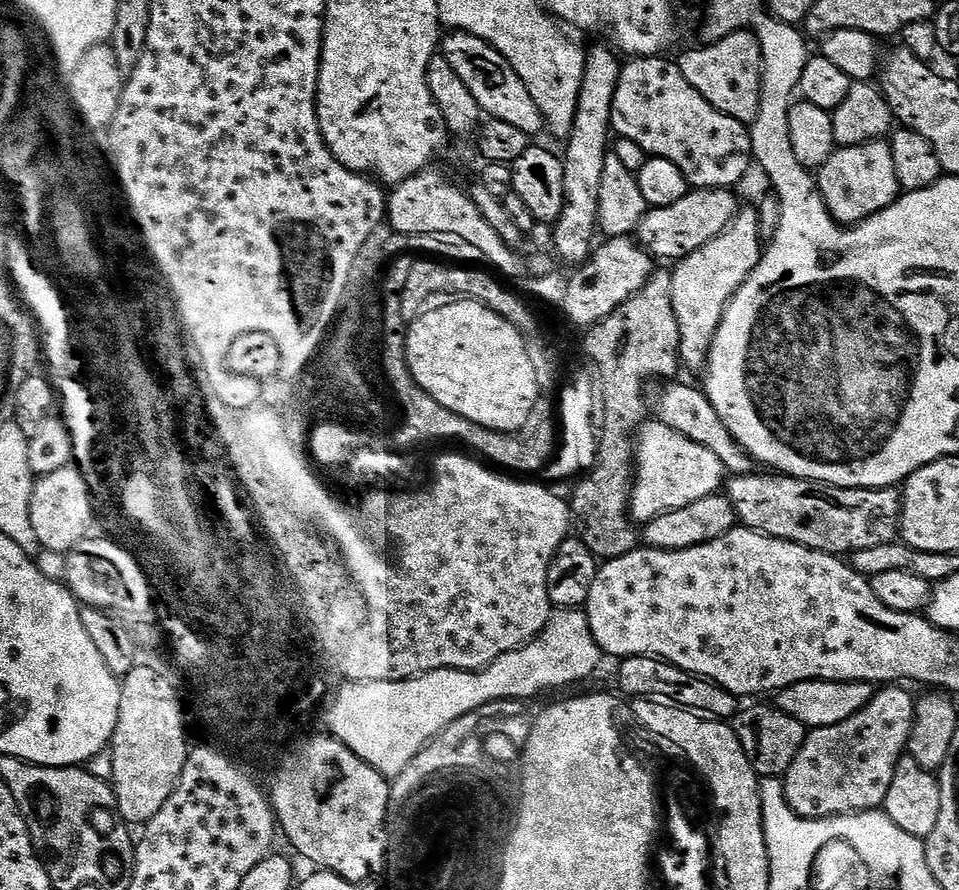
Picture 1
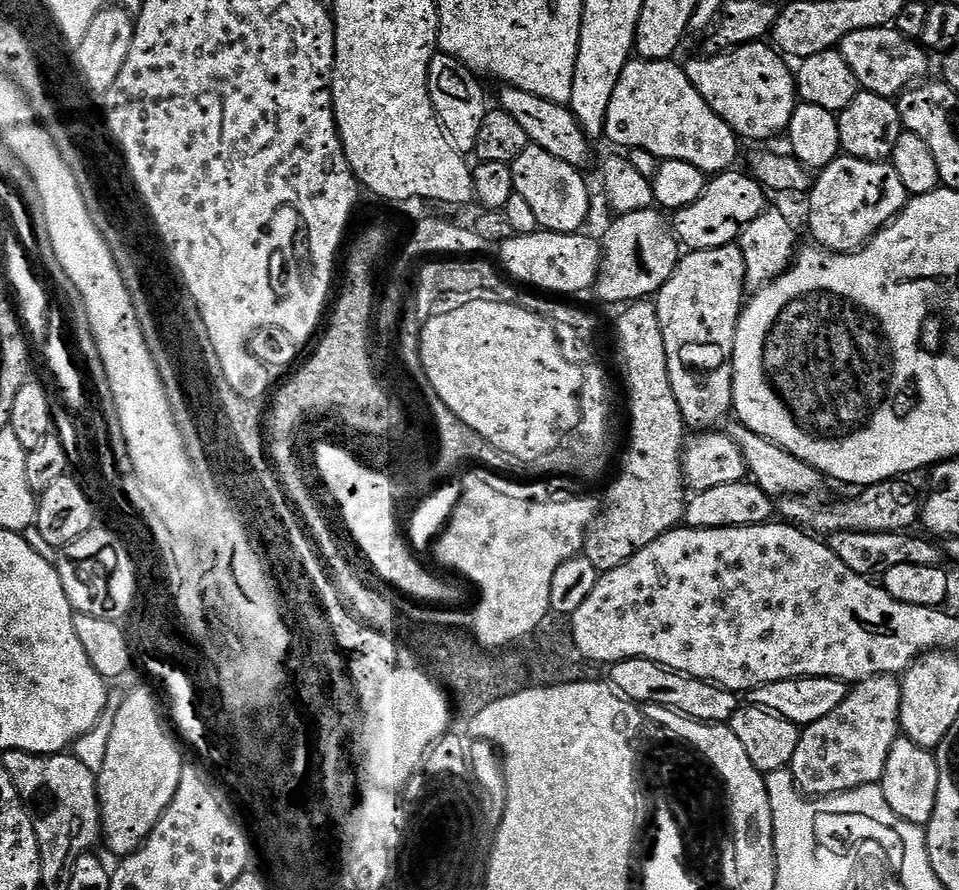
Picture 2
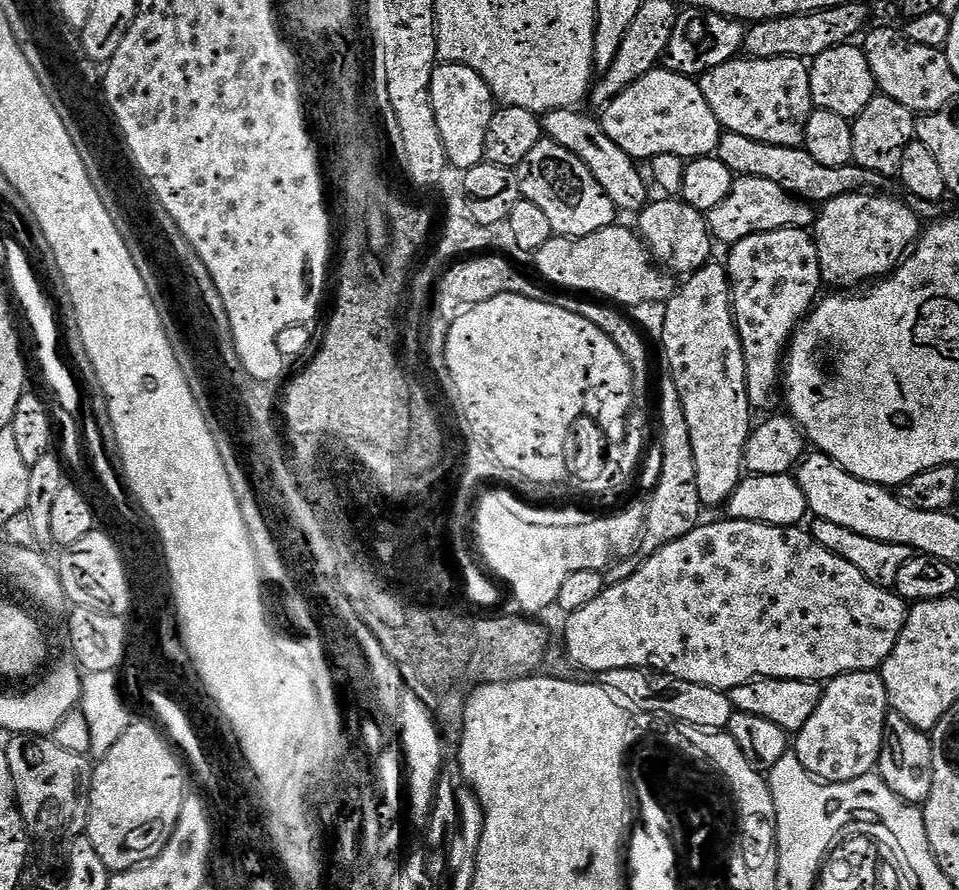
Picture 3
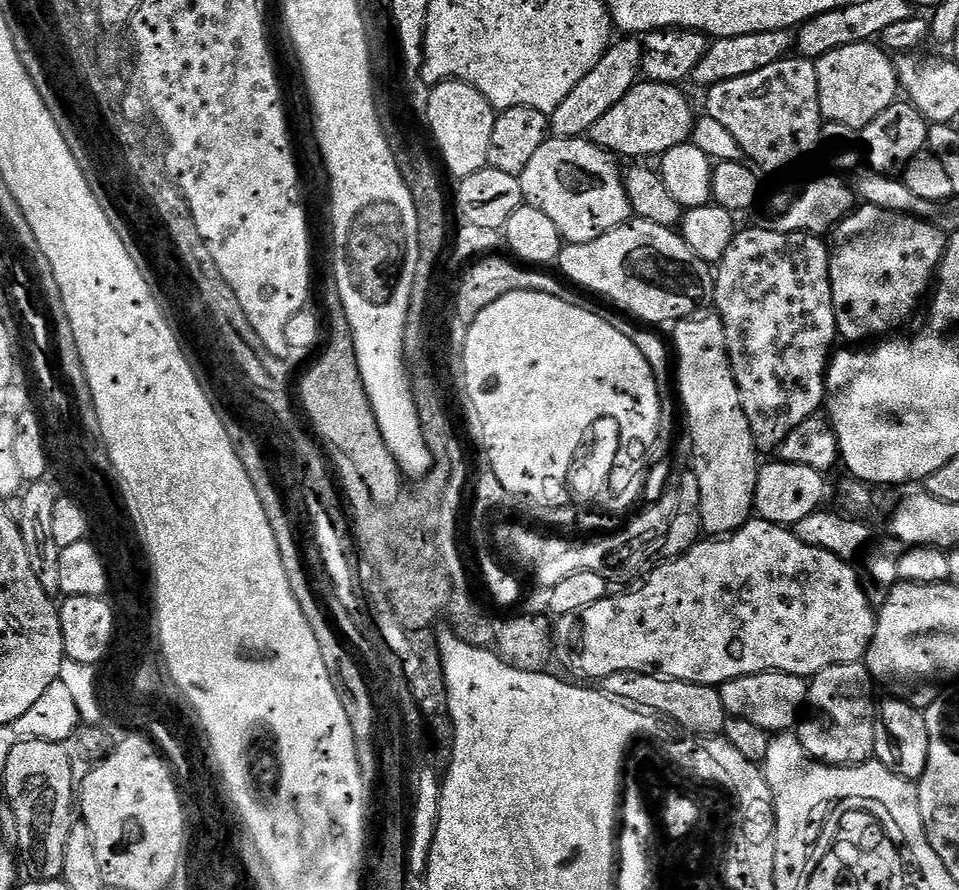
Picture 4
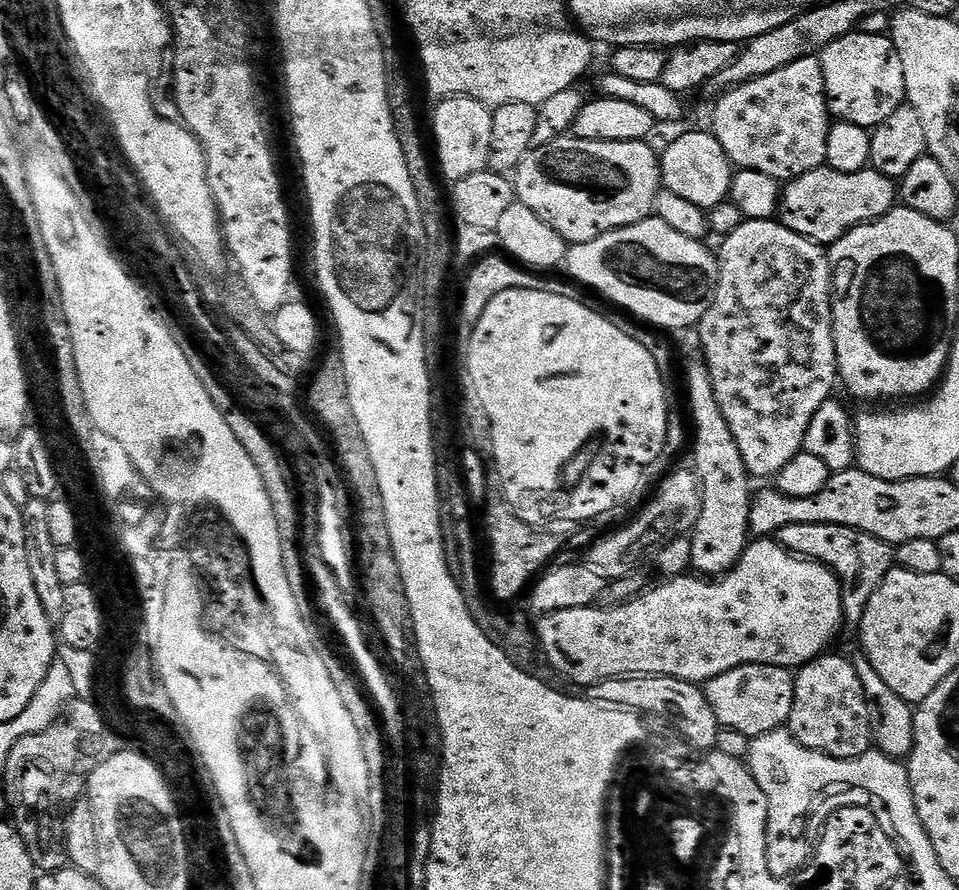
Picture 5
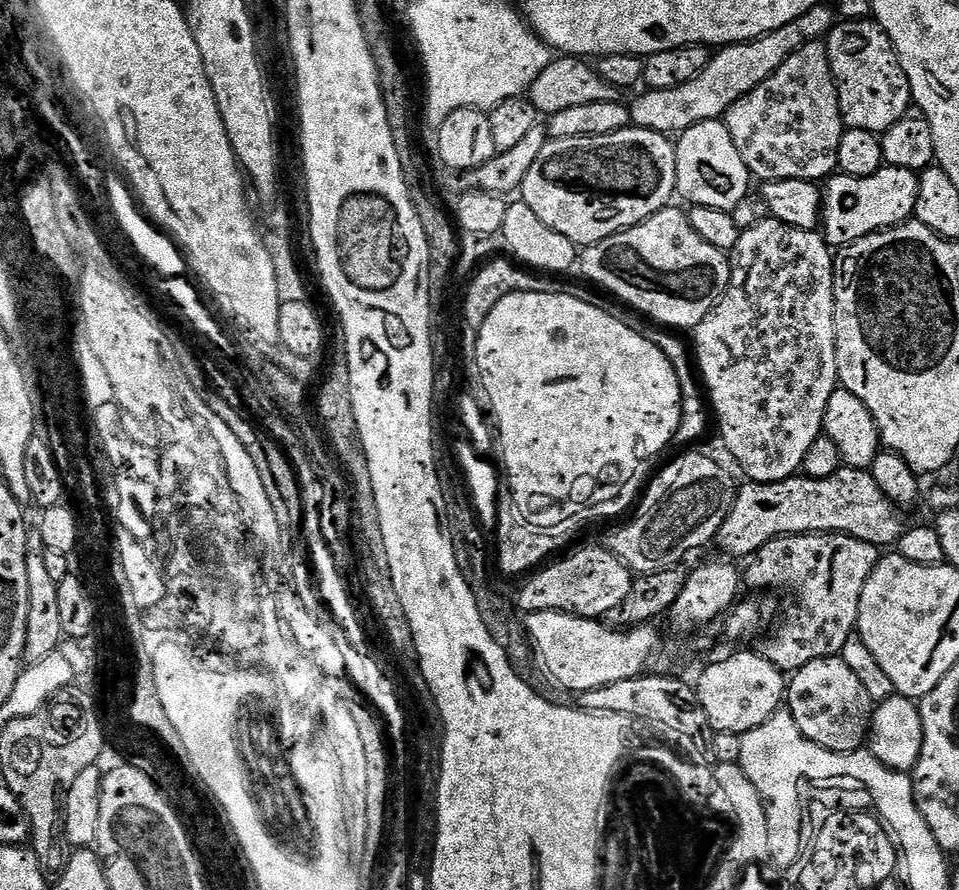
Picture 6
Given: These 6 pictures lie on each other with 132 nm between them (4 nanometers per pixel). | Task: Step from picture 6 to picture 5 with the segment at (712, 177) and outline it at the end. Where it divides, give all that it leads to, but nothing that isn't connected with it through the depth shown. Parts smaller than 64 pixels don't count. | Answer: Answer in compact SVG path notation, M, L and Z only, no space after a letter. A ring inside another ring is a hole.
M706 130L688 132L678 137L661 155L663 187L705 210L725 203L731 193L733 175L733 165L721 144L716 136Z

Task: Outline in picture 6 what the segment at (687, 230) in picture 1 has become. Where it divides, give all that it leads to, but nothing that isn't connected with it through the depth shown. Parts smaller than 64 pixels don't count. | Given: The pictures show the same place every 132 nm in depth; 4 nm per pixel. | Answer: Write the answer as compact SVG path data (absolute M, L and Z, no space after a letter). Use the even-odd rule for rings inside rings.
M881 166L866 178L833 175L823 185L820 201L819 227L824 241L833 249L839 250L875 232L907 224L916 211L919 181L917 173L887 166Z

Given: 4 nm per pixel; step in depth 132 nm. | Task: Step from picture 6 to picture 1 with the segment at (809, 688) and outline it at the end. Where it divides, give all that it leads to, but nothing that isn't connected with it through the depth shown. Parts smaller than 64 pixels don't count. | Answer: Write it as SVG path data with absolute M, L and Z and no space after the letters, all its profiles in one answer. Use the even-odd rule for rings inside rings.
M884 686L873 695L865 708L858 710L846 722L834 726L814 728L807 733L804 744L788 772L784 773L784 797L798 814L807 820L825 820L831 816L850 816L853 812L874 812L883 809L886 790L894 782L894 770L905 755L912 733L912 719L916 717L916 700L904 686Z

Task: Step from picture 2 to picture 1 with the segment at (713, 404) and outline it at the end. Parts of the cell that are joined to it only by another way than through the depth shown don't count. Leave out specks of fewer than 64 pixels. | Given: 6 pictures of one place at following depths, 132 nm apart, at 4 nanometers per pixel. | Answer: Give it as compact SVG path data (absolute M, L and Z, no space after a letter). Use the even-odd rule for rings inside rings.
M741 207L734 222L718 238L706 242L694 254L679 261L671 269L674 286L674 318L678 318L680 335L680 362L685 369L703 373L708 366L708 355L718 326L722 322L728 303L750 278L762 255L760 214L755 207Z

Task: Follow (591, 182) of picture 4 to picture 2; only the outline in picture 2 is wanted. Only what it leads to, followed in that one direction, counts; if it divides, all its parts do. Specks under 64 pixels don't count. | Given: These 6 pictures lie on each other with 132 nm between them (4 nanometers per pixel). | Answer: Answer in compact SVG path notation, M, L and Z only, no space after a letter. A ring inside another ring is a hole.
M535 146L522 150L512 163L516 195L526 198L527 204L534 209L534 218L538 218L545 232L579 233L583 229L580 227L587 222L588 211L592 208L592 196L588 193L584 174L581 169L562 162L562 158L554 158L554 154L546 154L546 150Z

